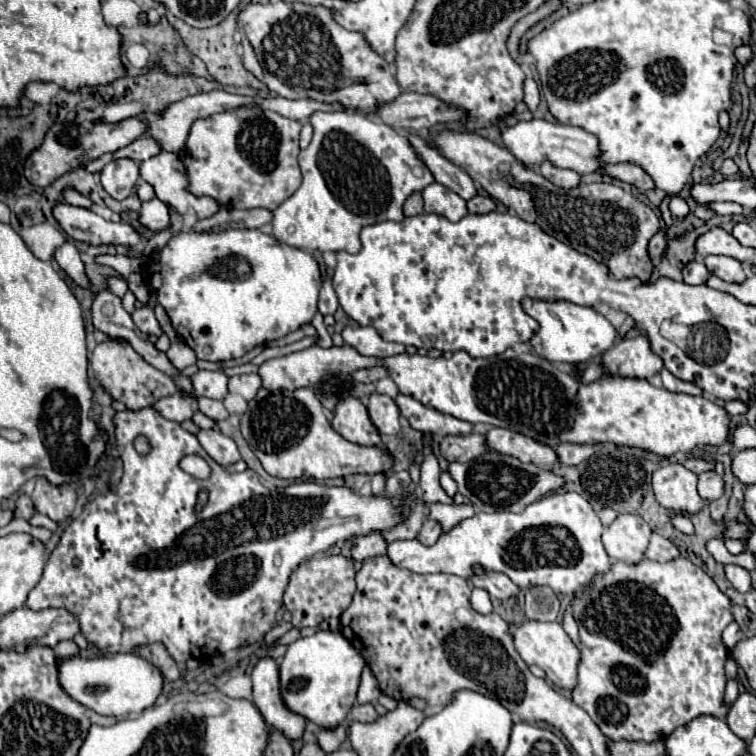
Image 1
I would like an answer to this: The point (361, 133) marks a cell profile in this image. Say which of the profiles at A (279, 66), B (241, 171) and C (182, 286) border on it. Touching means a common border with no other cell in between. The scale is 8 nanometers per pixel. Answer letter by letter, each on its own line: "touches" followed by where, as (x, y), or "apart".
A: touches (359, 113)
B: touches (297, 186)
C: touches (289, 244)

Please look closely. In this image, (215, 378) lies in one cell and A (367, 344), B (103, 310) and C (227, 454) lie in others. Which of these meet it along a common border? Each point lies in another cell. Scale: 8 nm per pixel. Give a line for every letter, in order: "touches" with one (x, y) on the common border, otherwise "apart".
A: apart
B: touches (191, 385)
C: apart

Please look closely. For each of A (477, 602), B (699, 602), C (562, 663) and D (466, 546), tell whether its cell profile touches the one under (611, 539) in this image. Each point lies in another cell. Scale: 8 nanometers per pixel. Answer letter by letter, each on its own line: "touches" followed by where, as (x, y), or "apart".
A: apart
B: touches (628, 562)
C: apart
D: touches (603, 546)

